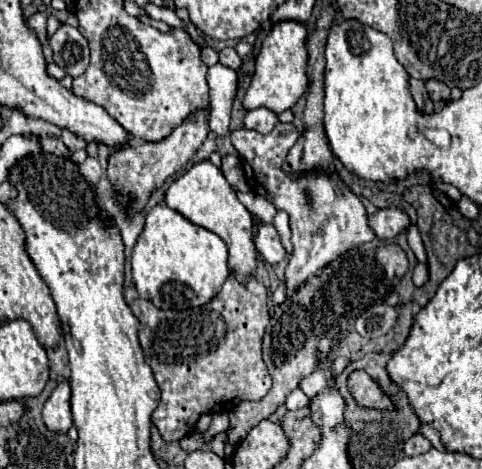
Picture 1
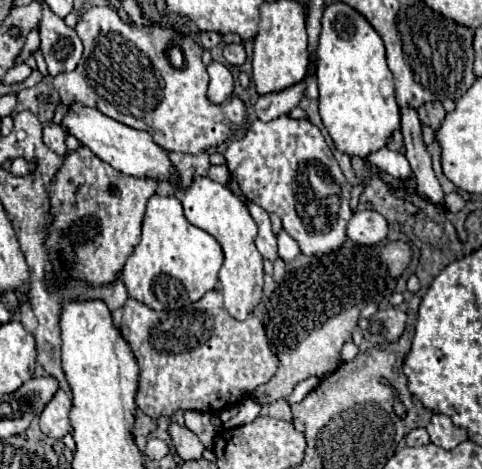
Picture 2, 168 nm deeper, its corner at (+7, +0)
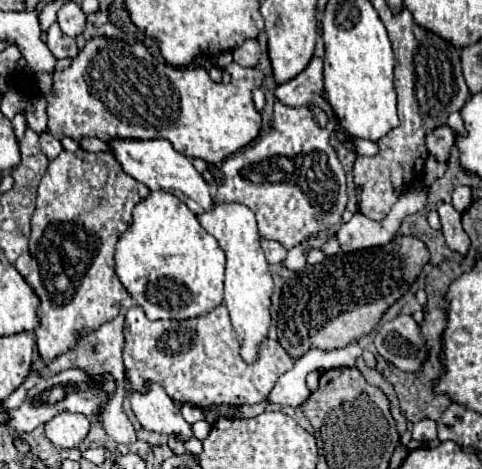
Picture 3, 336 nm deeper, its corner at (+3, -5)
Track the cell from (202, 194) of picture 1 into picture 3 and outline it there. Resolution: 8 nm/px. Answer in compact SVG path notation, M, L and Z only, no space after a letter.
M238 203L216 205L214 211L198 215L200 225L218 241L226 253L226 279L224 279L224 305L228 307L232 325L240 341L240 355L246 363L256 363L260 343L266 339L270 329L270 297L272 297L272 275L264 259L258 227L254 213Z

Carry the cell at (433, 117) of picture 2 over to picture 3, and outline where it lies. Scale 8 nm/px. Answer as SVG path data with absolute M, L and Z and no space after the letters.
M444 125L440 129L434 129L430 135L428 135L428 151L430 155L436 159L436 161L448 161L448 155L450 155L450 149L454 145L454 135L452 131Z

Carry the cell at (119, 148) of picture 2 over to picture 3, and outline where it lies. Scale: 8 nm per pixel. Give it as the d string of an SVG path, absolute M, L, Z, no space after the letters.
M152 139L152 141L112 141L110 147L116 153L116 157L118 157L120 165L124 167L124 171L128 171L134 179L142 181L148 189L152 189L152 191L164 189L164 191L174 193L196 215L202 215L202 213L208 213L208 211L214 209L214 199L210 195L208 183L194 169L194 165L190 163L190 159L186 155L174 151L174 147L170 145L170 141L166 141L166 139Z

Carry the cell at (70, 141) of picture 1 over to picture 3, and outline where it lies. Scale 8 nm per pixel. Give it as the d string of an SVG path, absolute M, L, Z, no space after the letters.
M42 133L42 135L40 135L40 147L42 147L42 151L44 151L44 155L46 155L48 159L54 159L54 157L62 151L60 141L58 141L56 137L52 137L50 133Z

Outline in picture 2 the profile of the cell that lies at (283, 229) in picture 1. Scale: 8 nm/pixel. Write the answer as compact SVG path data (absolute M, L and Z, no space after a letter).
M284 228L278 234L278 254L280 254L280 258L284 262L290 262L290 260L294 260L300 254L298 244L288 236L288 232Z

